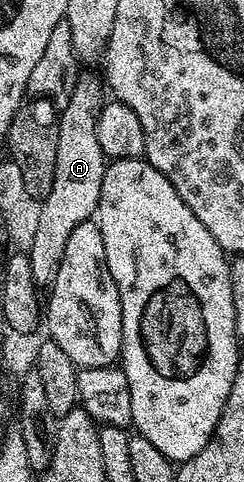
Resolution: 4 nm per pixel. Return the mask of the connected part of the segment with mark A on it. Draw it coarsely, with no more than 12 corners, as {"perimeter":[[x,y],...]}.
{"perimeter":[[79,72],[58,115],[56,179],[28,256],[53,285],[64,247],[98,212],[104,81]]}

